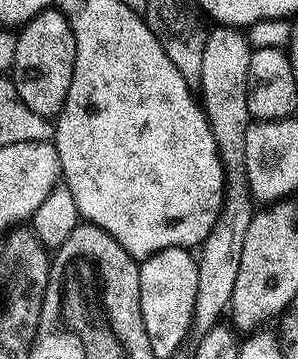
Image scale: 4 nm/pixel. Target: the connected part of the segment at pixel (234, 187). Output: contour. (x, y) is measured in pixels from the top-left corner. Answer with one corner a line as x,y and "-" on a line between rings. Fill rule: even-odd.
218,25
213,29
214,32
206,35
204,45
200,106
206,113
212,137
216,141
216,149
222,162
225,190
222,193
222,208
216,217
216,225
212,225
212,233
208,233
196,255
198,276
192,327
195,332
198,330
199,336
204,336
212,328
219,326
221,319
218,318
221,315
223,318
230,306
232,289
236,289
236,273
240,273
240,252
244,250
244,233
248,233
248,225
256,210
244,165
246,134
252,122
246,97
246,77
252,48
247,36
237,27

